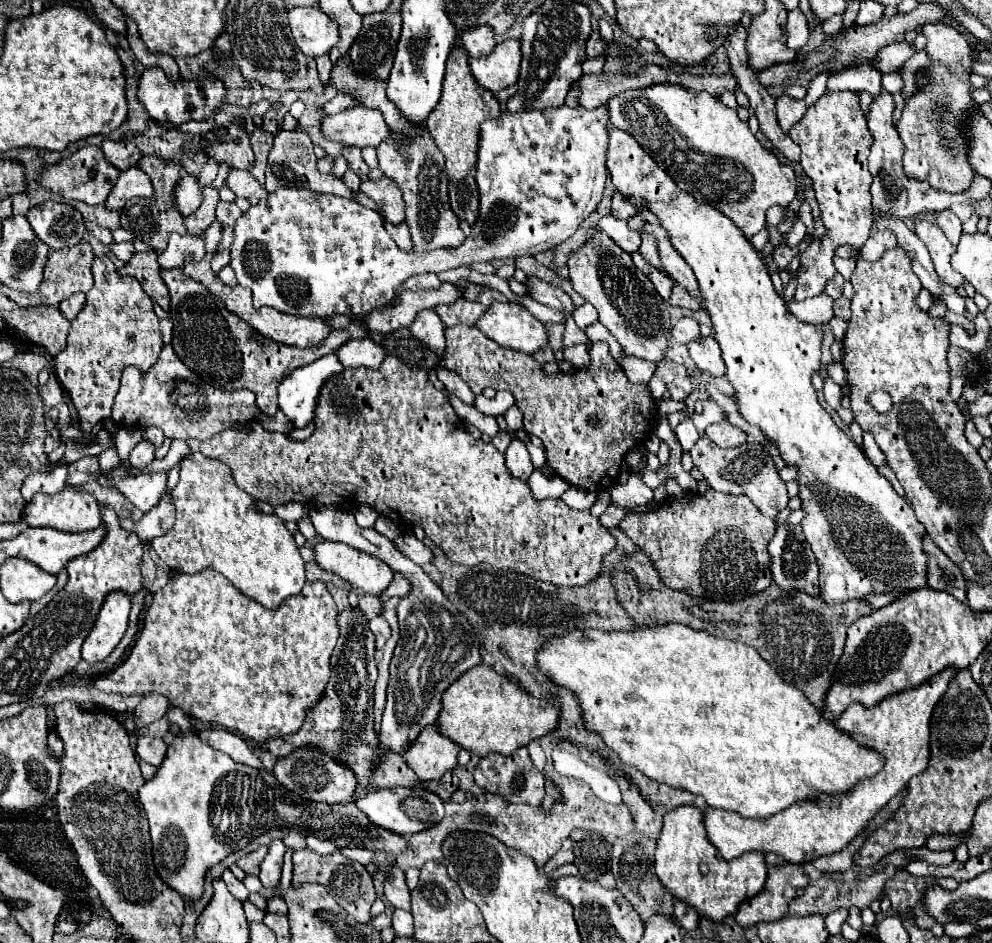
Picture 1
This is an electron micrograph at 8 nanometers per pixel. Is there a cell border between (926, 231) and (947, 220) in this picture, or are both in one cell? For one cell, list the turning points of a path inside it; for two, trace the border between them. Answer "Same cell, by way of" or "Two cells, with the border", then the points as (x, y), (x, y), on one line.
Two cells, with the border (935, 223), (937, 224), (937, 227), (940, 227), (940, 230), (944, 232), (946, 238), (948, 238), (948, 240), (956, 247)

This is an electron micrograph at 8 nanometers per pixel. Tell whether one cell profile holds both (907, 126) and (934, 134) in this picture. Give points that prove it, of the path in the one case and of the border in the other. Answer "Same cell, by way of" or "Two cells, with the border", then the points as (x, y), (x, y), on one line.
Same cell, by way of (924, 130)

